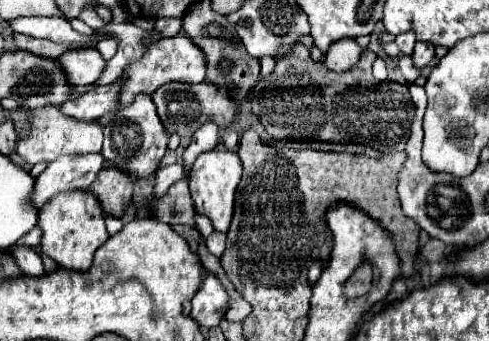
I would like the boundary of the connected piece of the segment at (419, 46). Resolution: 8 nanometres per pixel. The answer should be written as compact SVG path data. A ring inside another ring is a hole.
M416 42L414 54L412 54L412 64L416 68L424 68L426 64L430 64L432 58L434 58L434 46L426 44L426 42Z

